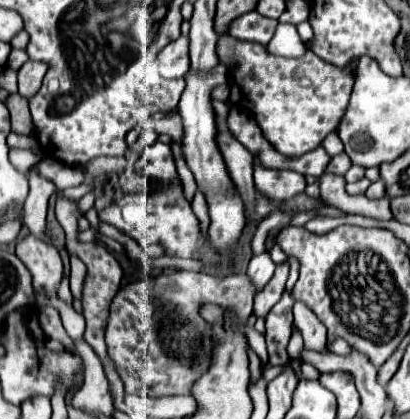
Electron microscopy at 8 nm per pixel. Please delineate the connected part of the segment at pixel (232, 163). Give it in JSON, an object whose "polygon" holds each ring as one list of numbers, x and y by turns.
{"polygon":[[212,99,212,109,216,115,216,143,218,149,224,157,228,175,234,183,234,187,238,187,238,193,242,195,244,203,250,203,250,195,254,195,254,179,252,179,252,153,246,151,246,147,242,147,242,143,238,143,228,127,226,127,226,117,228,117,228,105,222,101]]}

